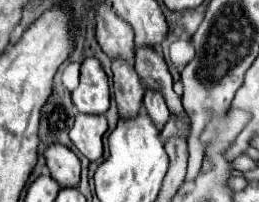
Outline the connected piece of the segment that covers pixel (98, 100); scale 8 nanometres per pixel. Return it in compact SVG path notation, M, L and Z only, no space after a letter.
M85 58L79 86L73 90L73 104L83 114L105 114L109 110L109 100L109 78L101 62L97 58Z

